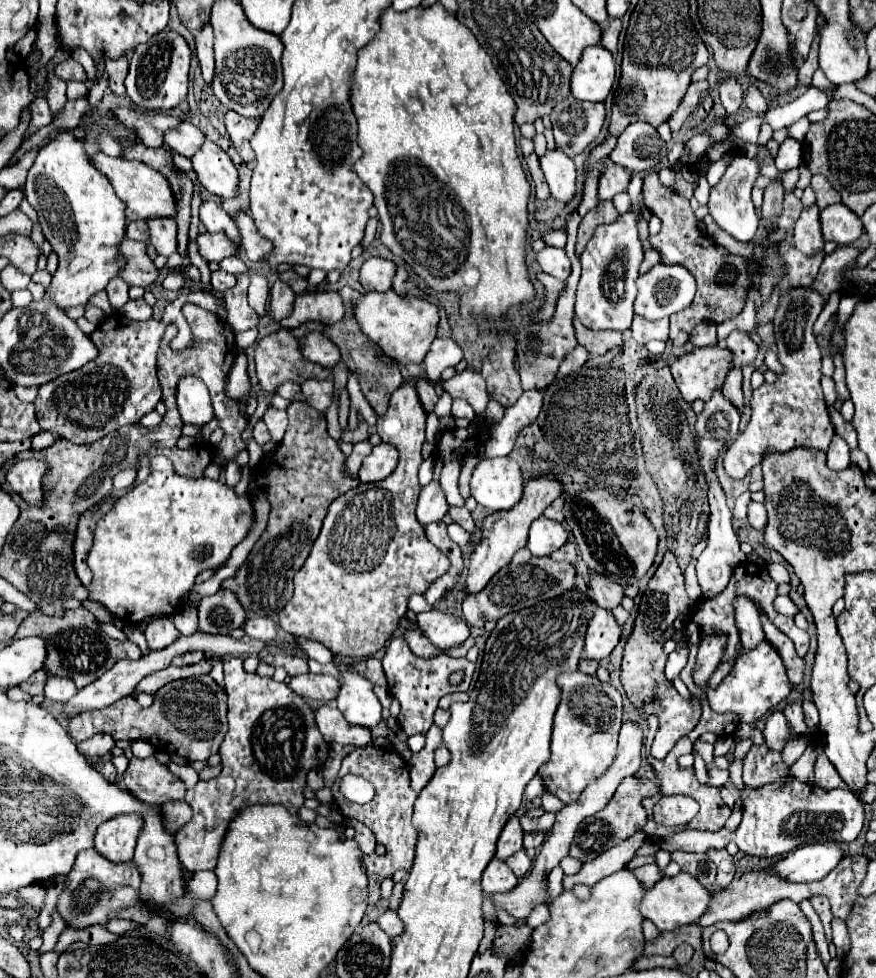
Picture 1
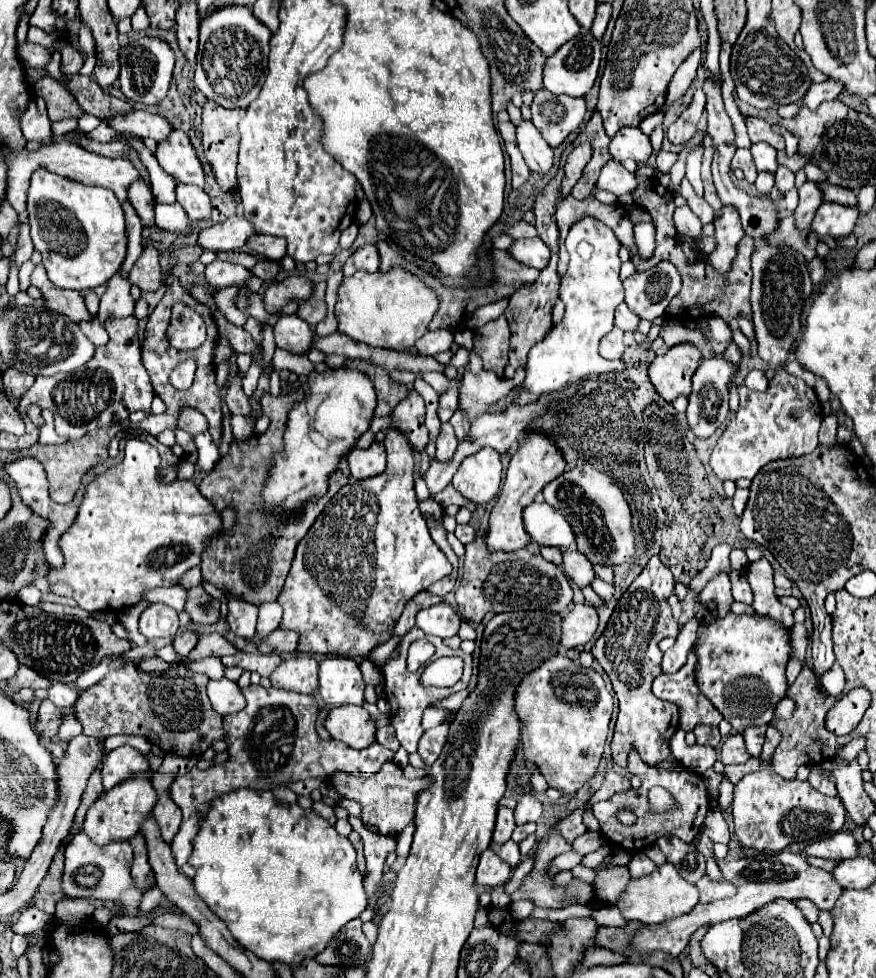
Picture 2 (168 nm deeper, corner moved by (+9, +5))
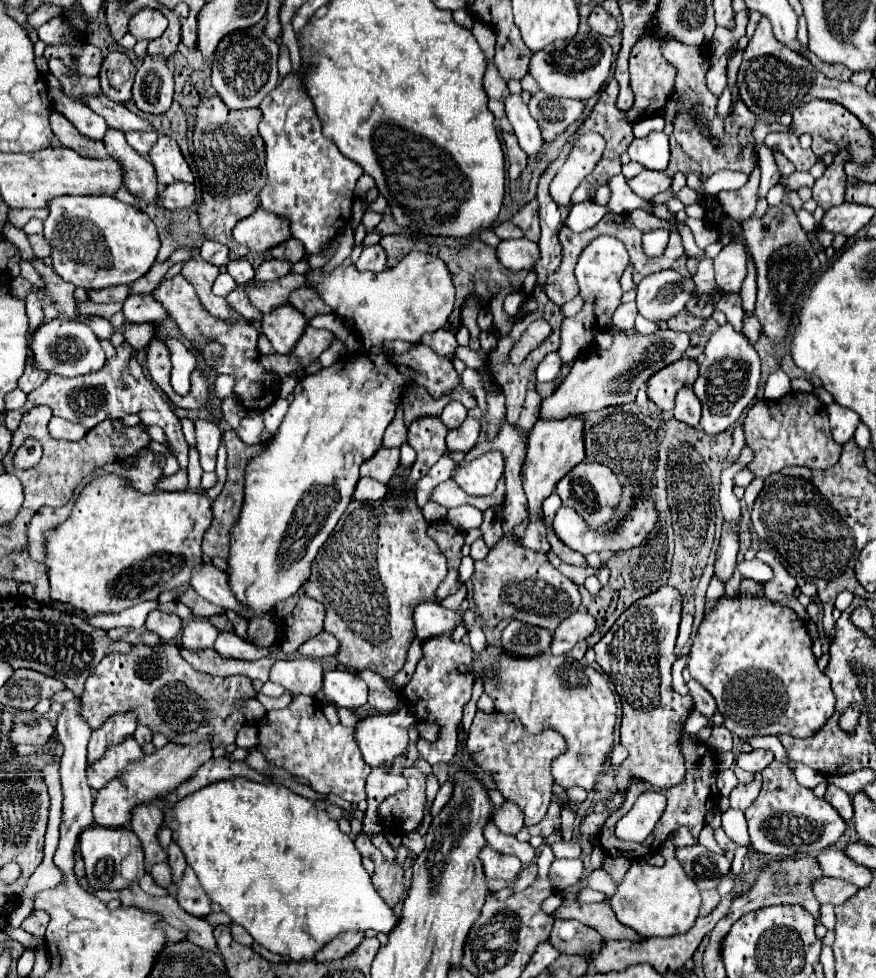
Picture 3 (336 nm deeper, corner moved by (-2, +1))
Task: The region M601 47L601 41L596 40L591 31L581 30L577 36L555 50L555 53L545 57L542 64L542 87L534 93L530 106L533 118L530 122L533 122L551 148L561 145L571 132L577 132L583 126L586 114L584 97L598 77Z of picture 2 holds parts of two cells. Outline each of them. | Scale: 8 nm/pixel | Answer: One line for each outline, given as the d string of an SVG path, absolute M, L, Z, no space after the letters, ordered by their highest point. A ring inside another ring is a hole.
M581 30L577 36L555 50L555 53L545 57L542 64L542 88L546 88L552 94L585 97L598 77L602 59L601 47L601 41L596 40L591 31Z
M542 87L534 94L530 106L533 118L530 122L533 122L551 148L555 149L571 132L577 132L583 126L586 100L584 97L552 94Z

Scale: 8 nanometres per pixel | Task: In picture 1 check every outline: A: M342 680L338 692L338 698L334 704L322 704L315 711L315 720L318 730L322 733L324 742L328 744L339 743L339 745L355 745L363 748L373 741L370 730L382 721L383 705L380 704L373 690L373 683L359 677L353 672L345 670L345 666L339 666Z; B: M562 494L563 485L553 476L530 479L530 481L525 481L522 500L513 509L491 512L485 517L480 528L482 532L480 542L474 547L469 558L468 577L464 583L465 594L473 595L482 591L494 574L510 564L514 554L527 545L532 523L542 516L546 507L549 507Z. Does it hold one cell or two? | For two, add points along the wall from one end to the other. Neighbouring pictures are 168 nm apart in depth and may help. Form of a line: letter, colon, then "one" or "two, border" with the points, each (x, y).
A: two, border (333, 704), (351, 724), (357, 724), (370, 729)
B: one

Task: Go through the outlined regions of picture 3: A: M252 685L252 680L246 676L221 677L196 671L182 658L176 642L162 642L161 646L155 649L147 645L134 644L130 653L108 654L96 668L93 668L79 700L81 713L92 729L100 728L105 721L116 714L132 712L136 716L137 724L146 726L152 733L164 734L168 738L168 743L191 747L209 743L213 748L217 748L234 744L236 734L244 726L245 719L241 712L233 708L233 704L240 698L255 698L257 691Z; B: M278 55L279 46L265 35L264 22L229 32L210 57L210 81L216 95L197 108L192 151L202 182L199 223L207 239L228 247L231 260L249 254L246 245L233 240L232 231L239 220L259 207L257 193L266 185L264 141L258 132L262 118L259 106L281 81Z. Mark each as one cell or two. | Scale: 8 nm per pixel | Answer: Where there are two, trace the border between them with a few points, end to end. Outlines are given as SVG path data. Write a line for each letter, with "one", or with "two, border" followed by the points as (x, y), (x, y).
A: one
B: two, border (217, 94), (229, 109), (258, 108)

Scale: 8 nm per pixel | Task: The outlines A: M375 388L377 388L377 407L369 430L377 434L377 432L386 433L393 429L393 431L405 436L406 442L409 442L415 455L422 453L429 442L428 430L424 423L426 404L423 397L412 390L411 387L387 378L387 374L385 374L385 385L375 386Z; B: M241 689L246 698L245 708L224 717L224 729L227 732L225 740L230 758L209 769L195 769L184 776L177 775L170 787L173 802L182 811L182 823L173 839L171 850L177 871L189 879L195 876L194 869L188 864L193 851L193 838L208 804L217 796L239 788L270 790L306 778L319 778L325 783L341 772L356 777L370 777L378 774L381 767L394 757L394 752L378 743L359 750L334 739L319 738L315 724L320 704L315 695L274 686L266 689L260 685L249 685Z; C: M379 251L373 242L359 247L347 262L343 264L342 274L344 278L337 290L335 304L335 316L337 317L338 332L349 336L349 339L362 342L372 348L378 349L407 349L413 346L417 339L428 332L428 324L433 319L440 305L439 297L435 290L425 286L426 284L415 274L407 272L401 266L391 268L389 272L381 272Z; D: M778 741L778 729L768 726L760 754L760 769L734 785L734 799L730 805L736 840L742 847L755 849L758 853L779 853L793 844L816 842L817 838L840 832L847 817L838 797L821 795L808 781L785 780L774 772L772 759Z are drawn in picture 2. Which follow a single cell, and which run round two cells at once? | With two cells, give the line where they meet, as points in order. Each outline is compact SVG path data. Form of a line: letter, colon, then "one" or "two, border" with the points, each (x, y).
A: two, border (410, 388), (391, 413), (385, 416), (375, 416)
B: one
C: two, border (379, 270), (371, 272), (359, 269), (345, 277)
D: one

